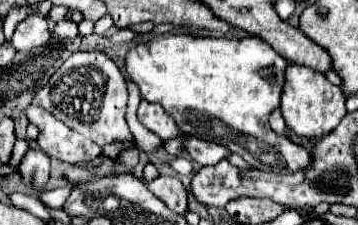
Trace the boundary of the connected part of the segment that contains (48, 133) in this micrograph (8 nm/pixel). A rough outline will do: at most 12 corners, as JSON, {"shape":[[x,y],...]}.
{"shape":[[28,106],[50,158],[80,164],[102,156],[102,146],[80,136],[48,110]]}

